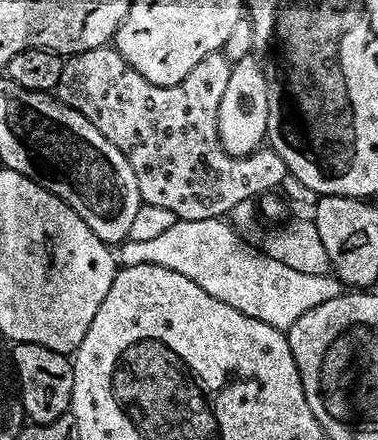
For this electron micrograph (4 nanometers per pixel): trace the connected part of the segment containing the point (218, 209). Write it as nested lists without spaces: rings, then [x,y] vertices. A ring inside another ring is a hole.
[[[107,45],[65,56],[56,98],[76,109],[76,113],[88,117],[88,121],[92,121],[92,125],[96,125],[96,129],[100,129],[100,133],[124,153],[128,165],[132,165],[132,173],[136,173],[143,203],[169,209],[175,220],[221,219],[229,216],[242,201],[277,192],[278,186],[288,179],[285,157],[269,145],[259,147],[251,155],[240,156],[229,155],[223,149],[218,136],[218,114],[220,99],[224,97],[224,89],[228,89],[231,68],[225,54],[209,55],[192,69],[192,73],[188,73],[188,77],[184,77],[184,81],[161,87],[152,85],[148,77],[140,77],[114,46]]]

